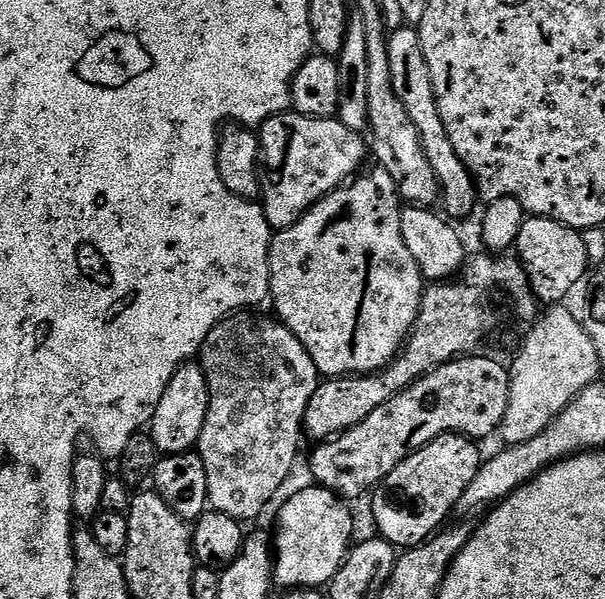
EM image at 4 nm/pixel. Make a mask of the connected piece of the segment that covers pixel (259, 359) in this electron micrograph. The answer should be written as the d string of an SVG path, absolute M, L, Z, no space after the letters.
M230 315L226 317L210 331L205 342L201 344L199 366L205 376L206 387L209 390L209 406L206 409L206 419L203 423L202 433L199 435L195 446L195 452L201 458L205 468L207 495L209 496L208 504L216 512L235 518L238 523L246 523L245 521L253 521L259 517L260 511L267 506L274 492L278 490L279 483L286 478L288 471L291 470L293 461L298 460L297 435L299 437L303 429L307 403L311 399L311 395L315 395L319 384L319 374L311 355L307 355L303 343L299 343L299 339L295 339L295 335L287 326L282 325L276 319L268 321L265 317L245 316L249 315Z

